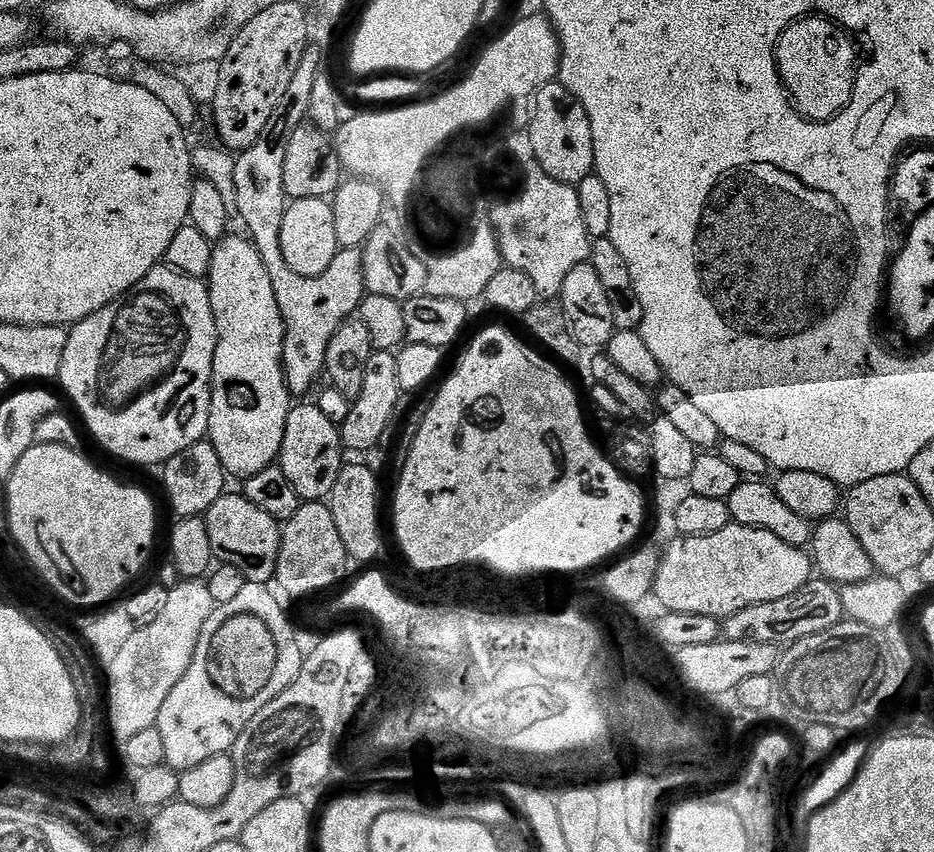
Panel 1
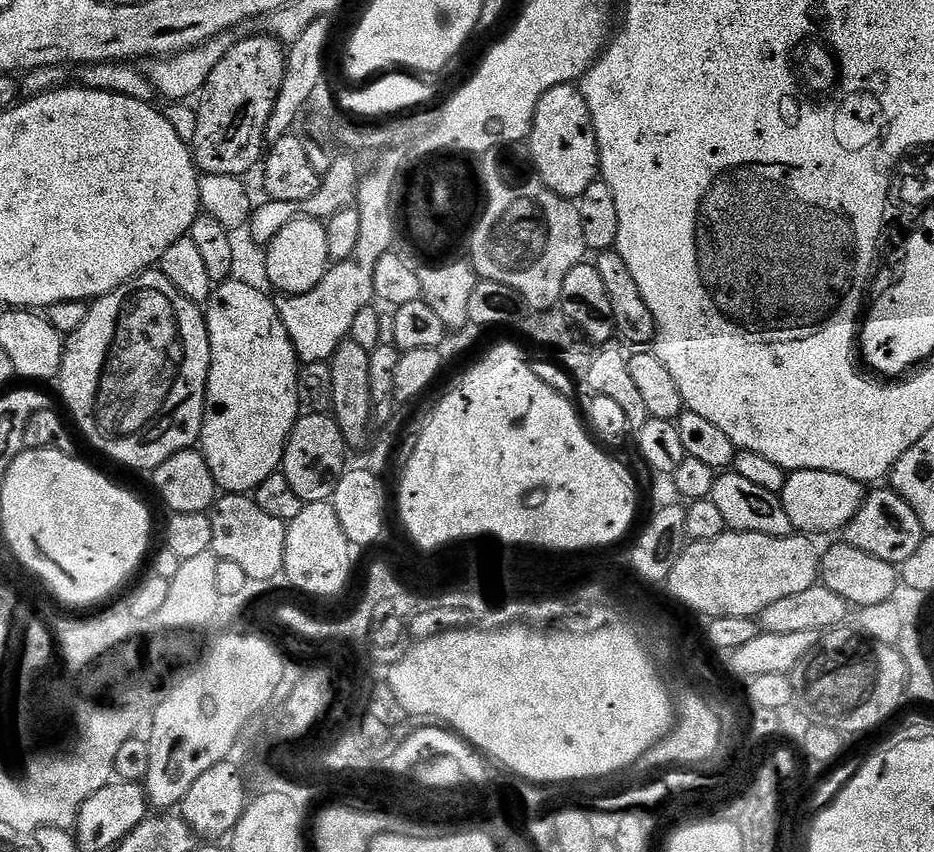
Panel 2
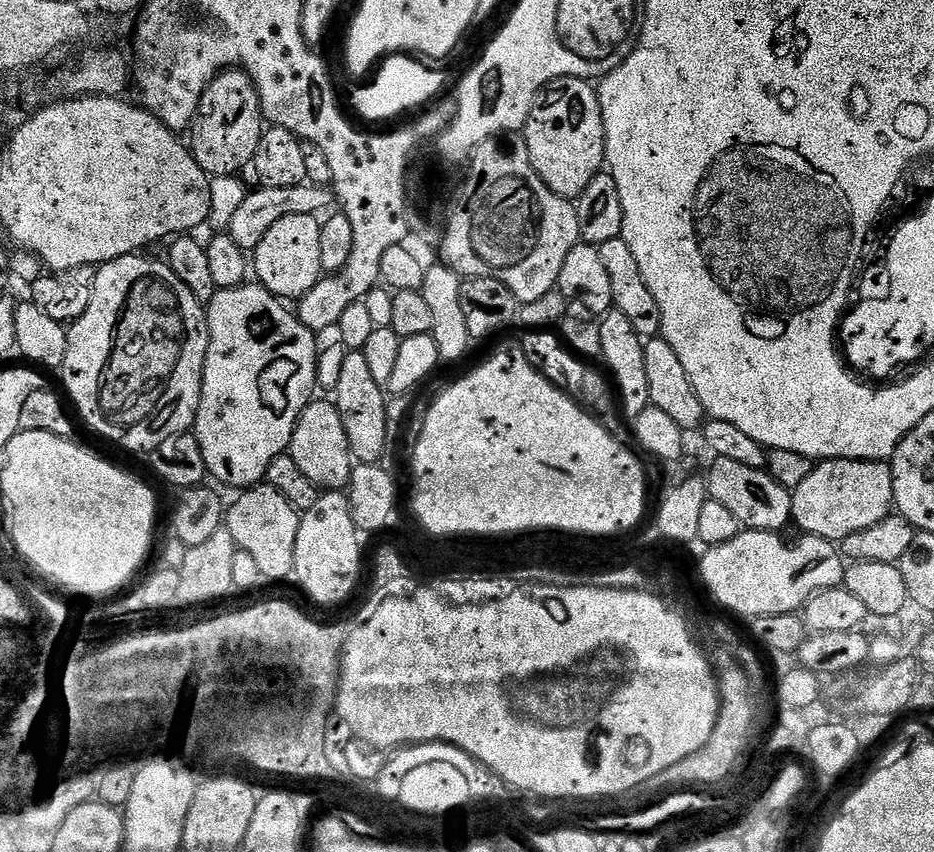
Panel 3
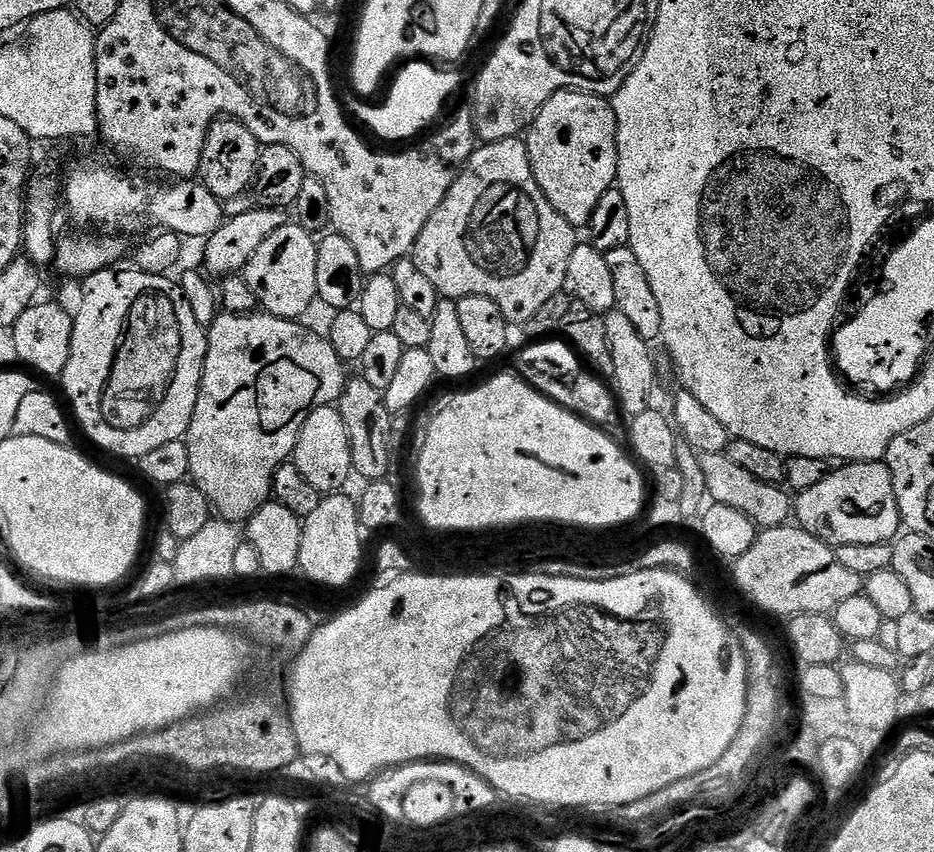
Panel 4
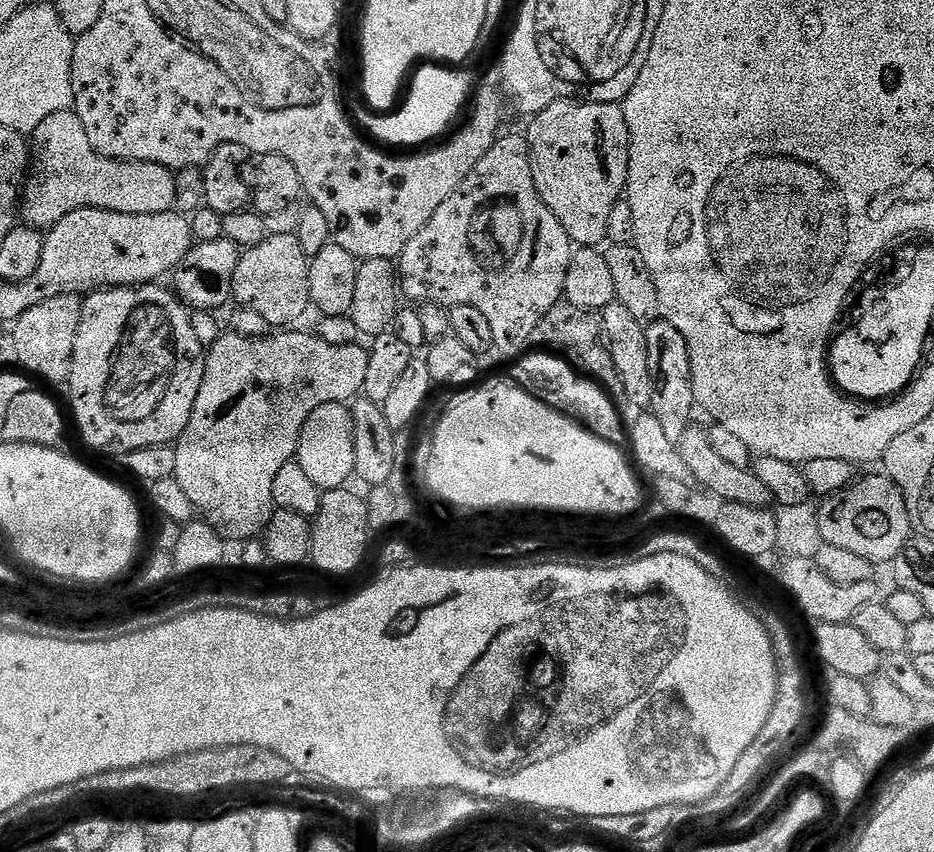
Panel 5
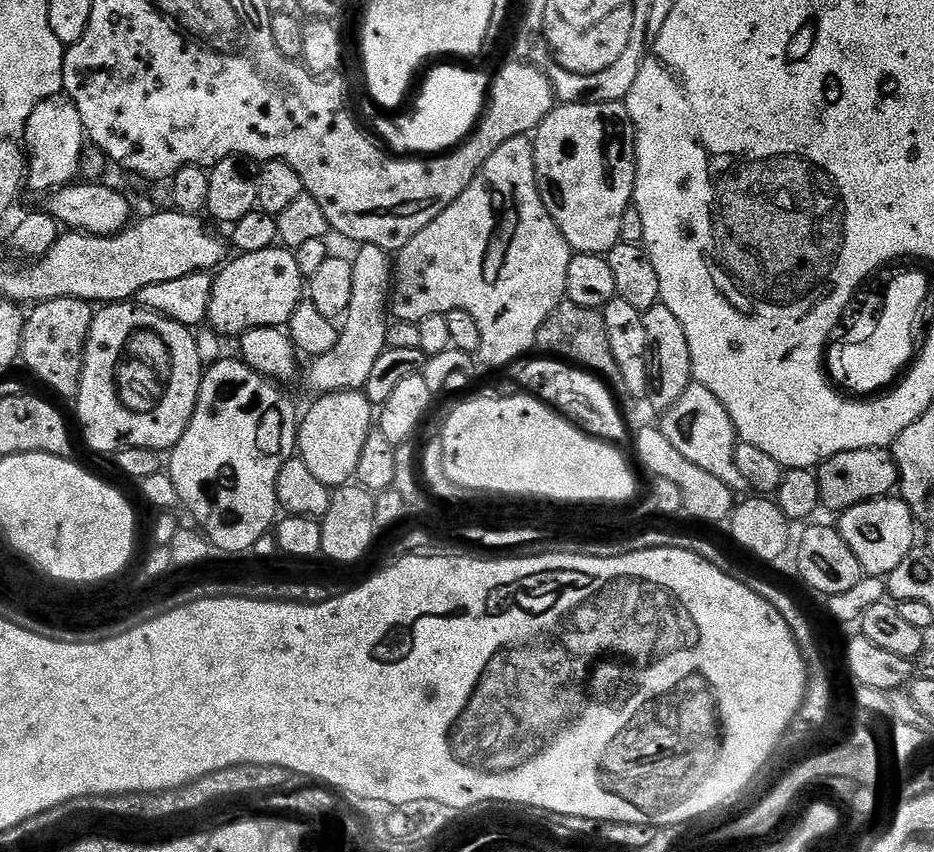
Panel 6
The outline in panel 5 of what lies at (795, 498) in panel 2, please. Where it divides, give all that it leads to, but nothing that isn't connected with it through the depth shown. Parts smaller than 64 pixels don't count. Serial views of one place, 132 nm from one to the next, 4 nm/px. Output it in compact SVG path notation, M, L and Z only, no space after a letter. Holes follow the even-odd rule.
M879 475L857 479L842 491L821 499L815 509L818 534L823 543L838 546L838 550L850 550L850 554L866 558L873 566L891 565L909 543L908 532L913 531L906 502L896 484L887 475Z

